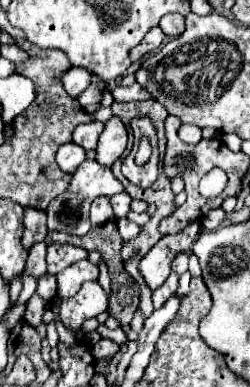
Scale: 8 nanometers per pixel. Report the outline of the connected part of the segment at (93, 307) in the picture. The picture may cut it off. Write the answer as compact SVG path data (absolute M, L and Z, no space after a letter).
M86 282L80 292L58 304L60 320L70 330L80 330L82 322L106 312L108 296L98 282Z

